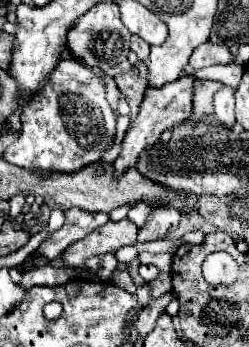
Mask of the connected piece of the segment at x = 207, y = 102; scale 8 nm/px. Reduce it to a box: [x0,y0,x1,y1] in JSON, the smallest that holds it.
[193,79,221,119]

